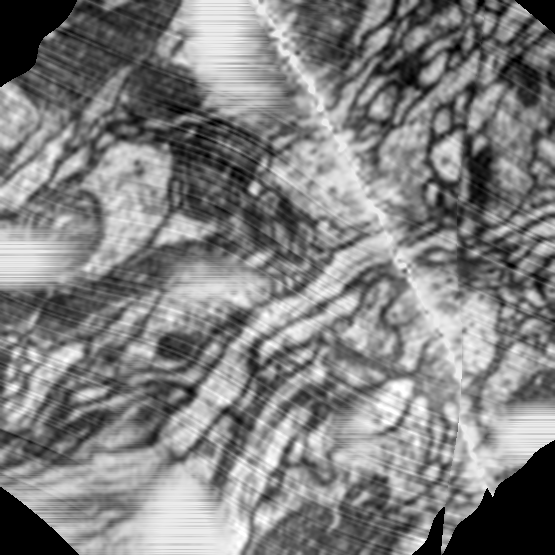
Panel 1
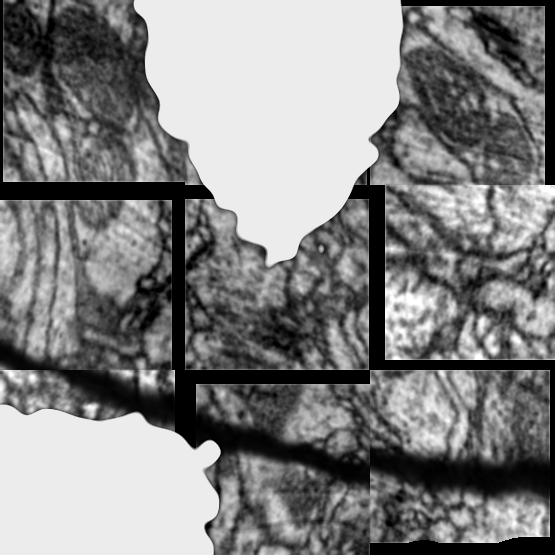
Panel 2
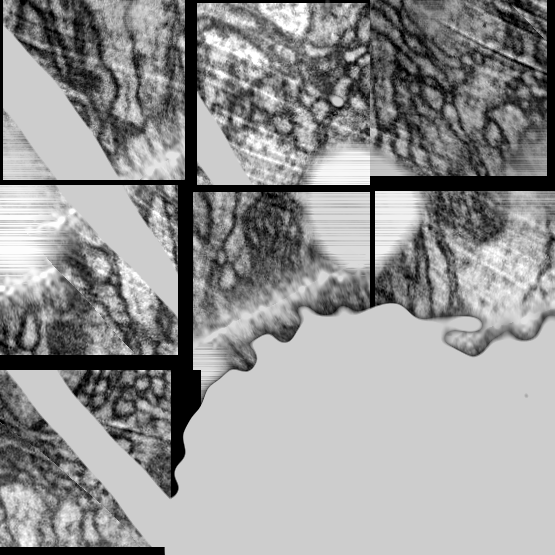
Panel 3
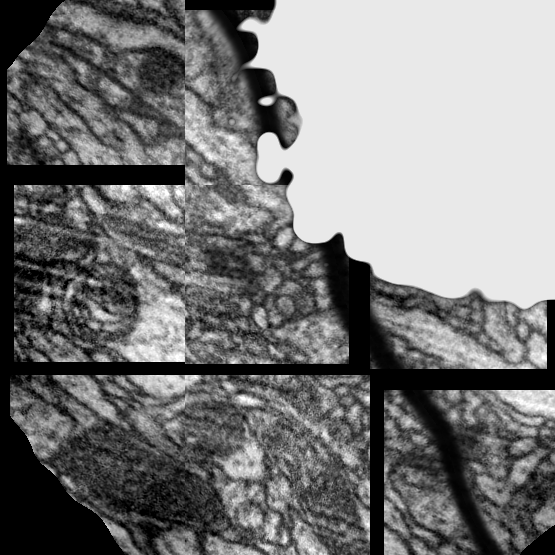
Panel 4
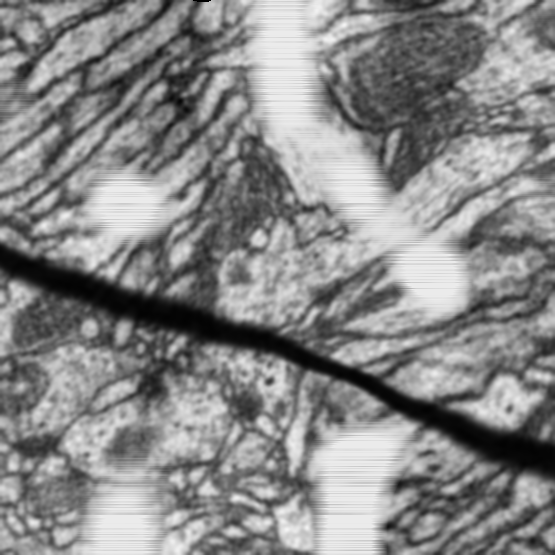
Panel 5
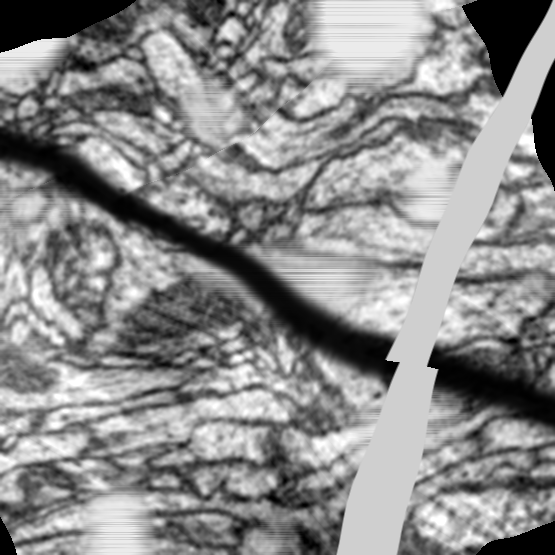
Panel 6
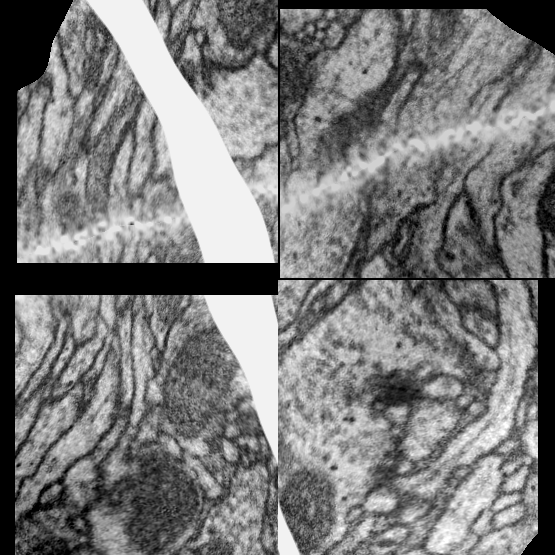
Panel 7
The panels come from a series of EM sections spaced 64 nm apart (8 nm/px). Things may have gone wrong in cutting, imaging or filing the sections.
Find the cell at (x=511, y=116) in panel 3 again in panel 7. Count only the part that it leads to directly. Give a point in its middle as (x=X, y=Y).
(x=230, y=451)

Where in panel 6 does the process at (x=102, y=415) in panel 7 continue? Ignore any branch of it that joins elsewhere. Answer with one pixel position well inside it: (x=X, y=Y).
(x=34, y=449)

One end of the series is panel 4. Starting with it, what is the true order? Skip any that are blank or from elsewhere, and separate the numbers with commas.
4, 1, 3, 2, 6, 5, 7

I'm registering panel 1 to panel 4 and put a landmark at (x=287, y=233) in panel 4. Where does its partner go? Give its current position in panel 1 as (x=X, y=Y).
(x=278, y=281)

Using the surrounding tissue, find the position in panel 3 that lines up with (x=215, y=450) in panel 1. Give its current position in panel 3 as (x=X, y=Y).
(x=152, y=64)

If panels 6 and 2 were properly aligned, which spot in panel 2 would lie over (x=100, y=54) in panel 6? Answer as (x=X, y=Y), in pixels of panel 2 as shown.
(x=527, y=388)

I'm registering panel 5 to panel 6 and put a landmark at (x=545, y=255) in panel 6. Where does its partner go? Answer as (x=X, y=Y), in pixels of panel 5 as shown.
(x=536, y=174)

